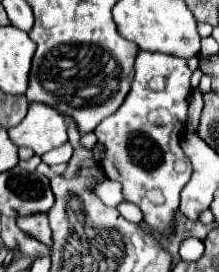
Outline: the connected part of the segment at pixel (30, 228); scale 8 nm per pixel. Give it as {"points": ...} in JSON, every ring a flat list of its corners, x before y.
{"points":[[22,216,22,218,18,218,18,226,28,236,32,236,38,242,42,242,44,246,52,248,52,232,48,226,48,216]]}

